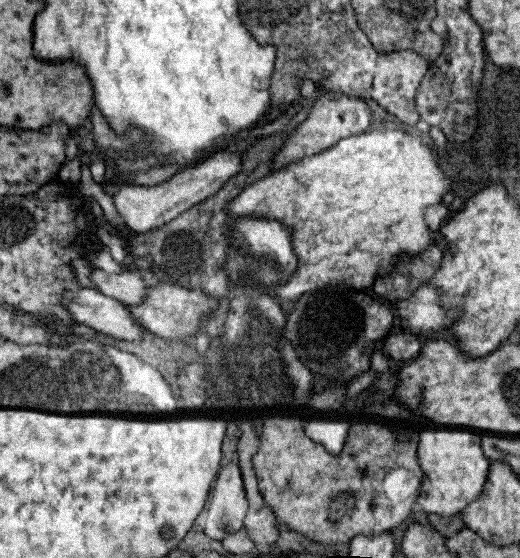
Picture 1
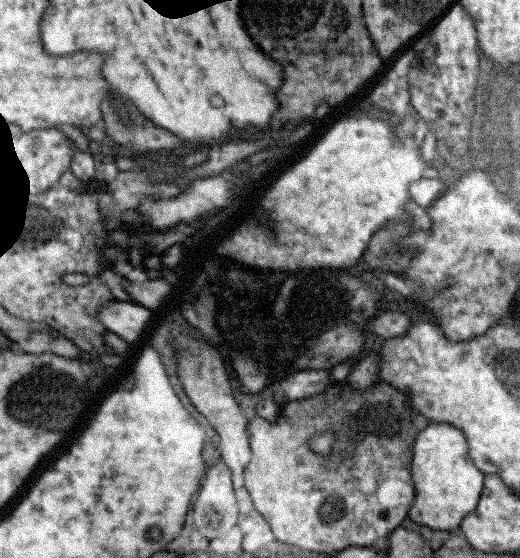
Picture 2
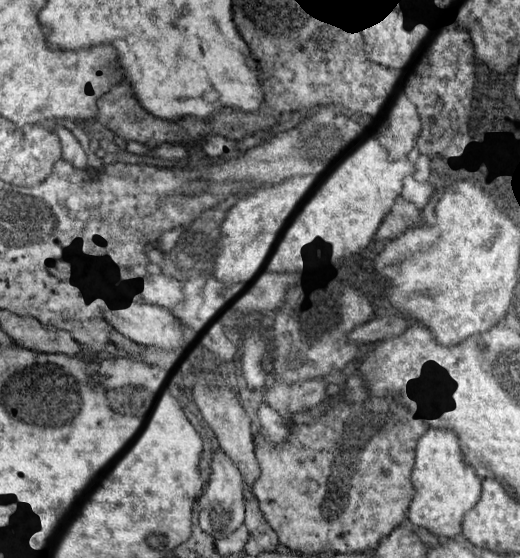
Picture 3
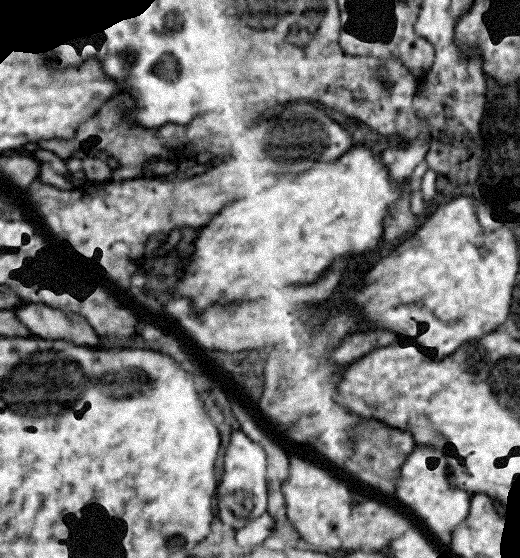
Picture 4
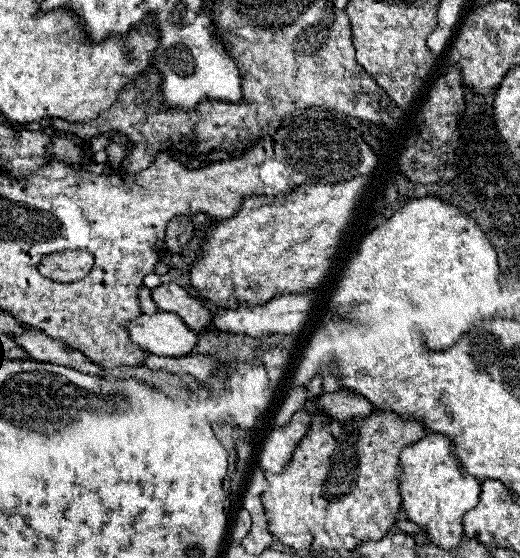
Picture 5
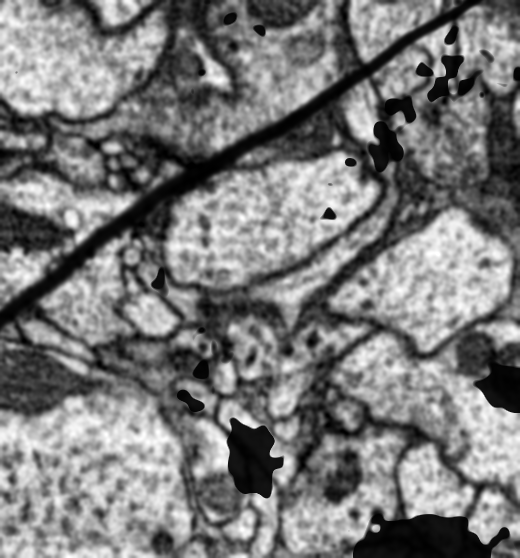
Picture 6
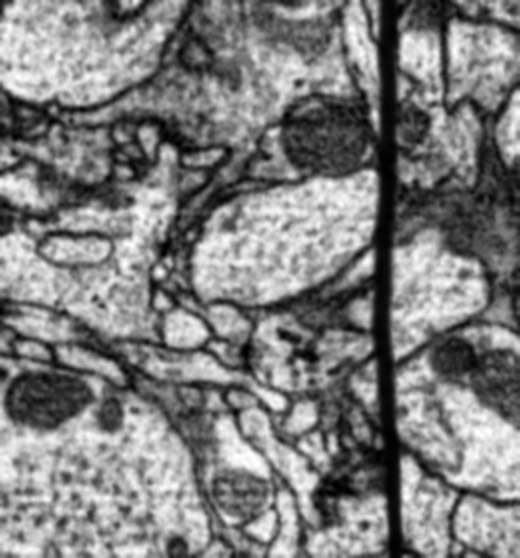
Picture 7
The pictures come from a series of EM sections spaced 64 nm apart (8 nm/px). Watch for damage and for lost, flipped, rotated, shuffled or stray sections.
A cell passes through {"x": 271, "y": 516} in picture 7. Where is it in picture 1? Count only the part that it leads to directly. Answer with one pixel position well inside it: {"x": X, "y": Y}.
{"x": 240, "y": 543}

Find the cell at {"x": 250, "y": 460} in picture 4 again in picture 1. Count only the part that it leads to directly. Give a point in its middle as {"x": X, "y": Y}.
{"x": 228, "y": 506}

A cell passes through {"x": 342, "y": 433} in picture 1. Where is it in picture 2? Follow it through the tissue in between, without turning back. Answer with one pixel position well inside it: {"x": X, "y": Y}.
{"x": 323, "y": 443}

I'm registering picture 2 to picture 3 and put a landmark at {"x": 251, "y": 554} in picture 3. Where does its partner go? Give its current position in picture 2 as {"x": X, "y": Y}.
{"x": 248, "y": 550}

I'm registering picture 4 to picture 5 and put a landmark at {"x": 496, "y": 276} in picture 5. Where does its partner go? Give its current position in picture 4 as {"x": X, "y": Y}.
{"x": 510, "y": 278}

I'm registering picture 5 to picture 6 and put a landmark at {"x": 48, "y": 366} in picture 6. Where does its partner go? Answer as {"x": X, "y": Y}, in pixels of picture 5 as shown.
{"x": 63, "y": 387}

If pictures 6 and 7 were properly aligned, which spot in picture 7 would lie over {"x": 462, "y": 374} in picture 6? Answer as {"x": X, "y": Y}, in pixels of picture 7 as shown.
{"x": 446, "y": 378}

